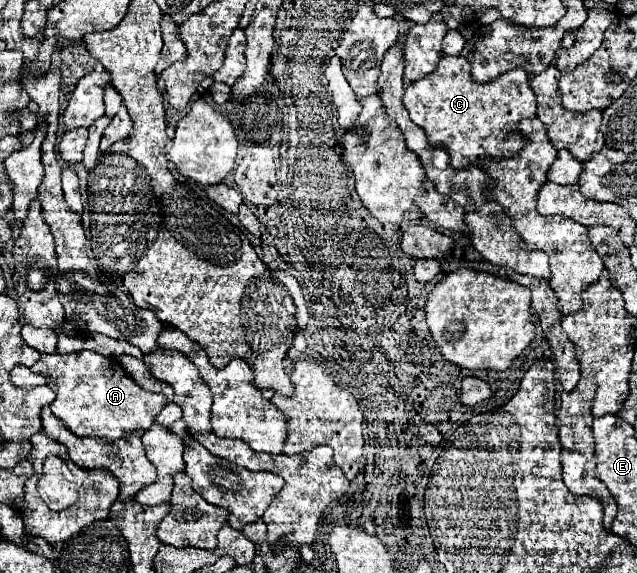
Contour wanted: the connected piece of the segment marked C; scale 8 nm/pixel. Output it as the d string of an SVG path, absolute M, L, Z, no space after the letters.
M441 56L441 60L437 62L437 68L431 74L427 74L425 78L419 78L417 82L411 82L405 88L403 104L405 104L411 120L427 132L427 138L431 144L447 146L447 150L451 154L451 164L455 170L465 168L469 162L479 164L479 160L483 160L487 156L489 158L509 158L511 154L521 150L521 144L523 144L523 136L515 130L515 122L537 116L535 114L535 110L537 110L535 94L533 94L527 74L523 70L505 72L501 78L493 80L491 84L479 86L477 82L473 82L469 78L469 62L465 62L465 58L461 58L461 56Z

